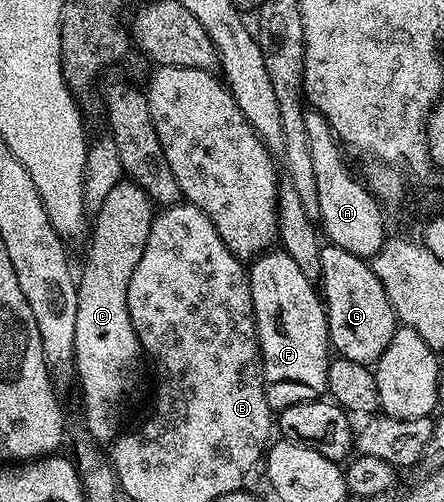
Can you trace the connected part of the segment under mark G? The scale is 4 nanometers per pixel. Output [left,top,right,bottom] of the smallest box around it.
[321,250,399,365]

